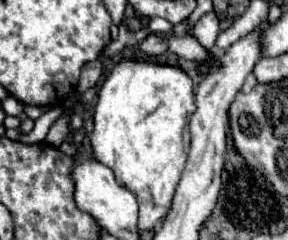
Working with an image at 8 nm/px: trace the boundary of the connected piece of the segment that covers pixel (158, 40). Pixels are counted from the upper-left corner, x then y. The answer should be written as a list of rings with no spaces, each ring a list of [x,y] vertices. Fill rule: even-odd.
[[[150,34],[150,36],[146,36],[146,40],[140,42],[140,48],[142,48],[142,52],[146,52],[150,56],[158,56],[158,54],[164,54],[168,50],[168,42],[164,36]]]

